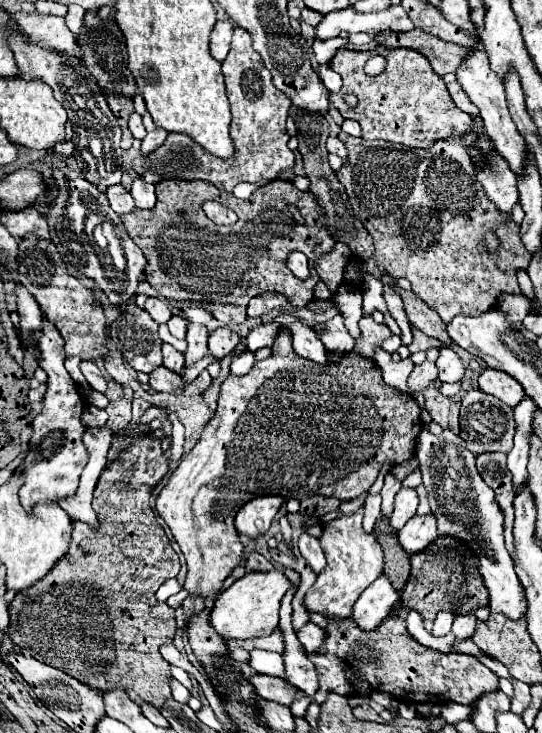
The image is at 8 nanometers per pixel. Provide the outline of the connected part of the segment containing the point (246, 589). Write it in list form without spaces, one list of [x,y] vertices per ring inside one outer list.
[[[273,569],[269,573],[245,573],[229,589],[215,597],[215,605],[209,613],[209,623],[223,639],[253,639],[267,637],[279,623],[279,603],[289,589],[289,579],[283,571]]]

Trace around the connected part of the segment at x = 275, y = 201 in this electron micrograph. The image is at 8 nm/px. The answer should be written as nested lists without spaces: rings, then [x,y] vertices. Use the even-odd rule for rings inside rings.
[[[163,179],[155,185],[155,191],[157,205],[153,209],[135,209],[121,219],[125,231],[145,253],[147,281],[161,297],[201,305],[227,325],[243,323],[247,319],[247,301],[265,291],[285,293],[295,309],[305,307],[313,299],[313,287],[319,275],[313,273],[309,279],[299,281],[287,267],[291,251],[303,251],[313,265],[335,247],[335,239],[327,229],[327,215],[313,193],[299,191],[293,181],[285,179],[265,183],[245,201],[205,181]],[[207,199],[231,207],[239,217],[237,223],[221,227],[209,221],[201,211]],[[289,203],[299,207],[305,217],[303,225],[289,213]],[[179,211],[185,211],[185,215],[179,215]],[[207,303],[215,303],[217,307],[207,307]]]

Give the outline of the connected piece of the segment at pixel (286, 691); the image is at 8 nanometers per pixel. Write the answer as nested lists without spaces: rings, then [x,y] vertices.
[[[256,674],[247,680],[254,686],[256,692],[269,701],[290,706],[290,699],[293,699],[297,688],[284,679],[265,674]]]

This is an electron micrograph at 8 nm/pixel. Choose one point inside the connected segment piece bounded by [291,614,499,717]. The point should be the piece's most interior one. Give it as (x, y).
(390, 659)

